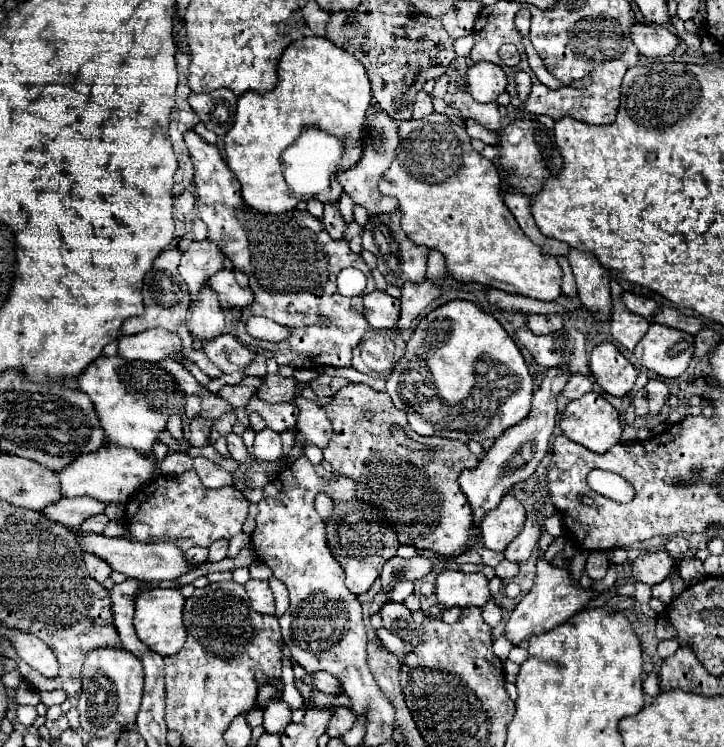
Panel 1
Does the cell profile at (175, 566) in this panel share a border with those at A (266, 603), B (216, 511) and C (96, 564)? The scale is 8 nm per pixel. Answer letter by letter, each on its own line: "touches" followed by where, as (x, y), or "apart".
A: apart
B: touches (159, 541)
C: touches (101, 559)

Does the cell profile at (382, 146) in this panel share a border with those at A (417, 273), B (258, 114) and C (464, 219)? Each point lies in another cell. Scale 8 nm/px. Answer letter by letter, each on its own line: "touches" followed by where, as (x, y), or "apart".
A: touches (383, 212)
B: touches (361, 139)
C: touches (389, 167)

